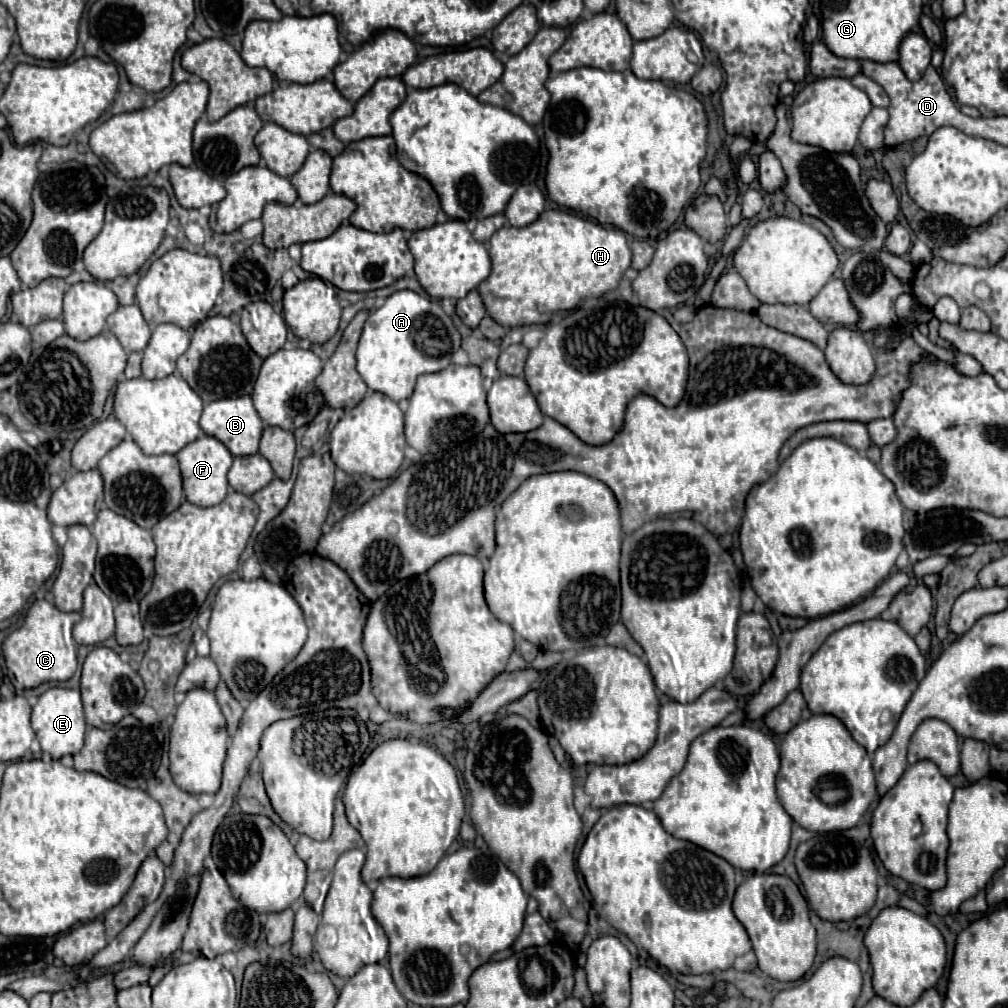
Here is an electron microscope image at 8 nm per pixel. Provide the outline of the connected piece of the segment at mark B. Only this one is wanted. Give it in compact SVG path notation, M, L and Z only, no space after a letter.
M250 396L224 398L210 402L200 418L200 426L208 436L218 438L234 456L250 456L258 452L258 442L262 436L262 420L252 404Z

